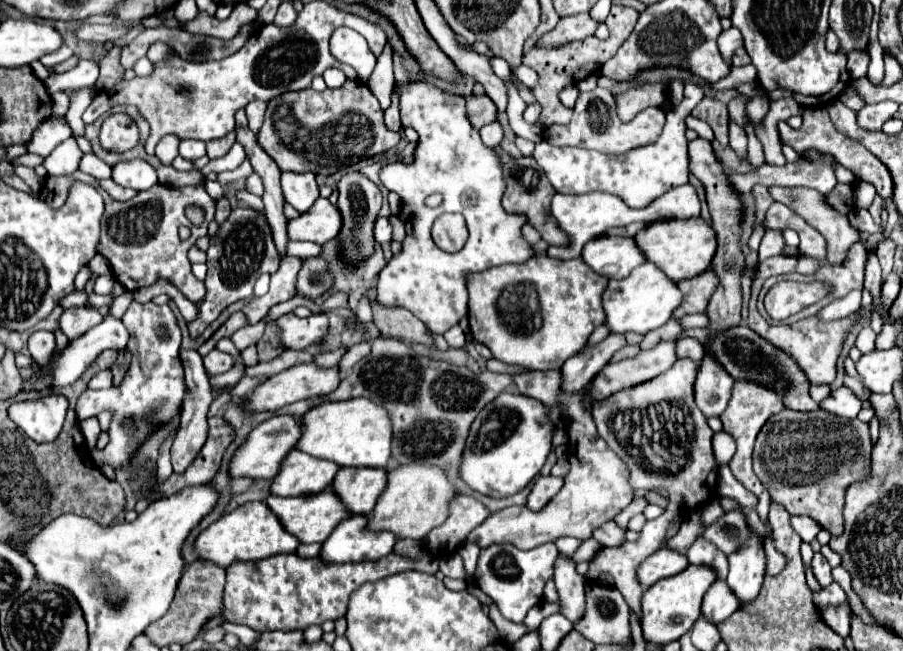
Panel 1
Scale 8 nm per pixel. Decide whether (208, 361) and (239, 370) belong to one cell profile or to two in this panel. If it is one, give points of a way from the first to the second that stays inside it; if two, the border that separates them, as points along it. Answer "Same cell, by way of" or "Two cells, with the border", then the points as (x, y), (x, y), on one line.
Two cells, with the border (225, 373), (232, 369), (232, 367), (235, 365), (235, 359)

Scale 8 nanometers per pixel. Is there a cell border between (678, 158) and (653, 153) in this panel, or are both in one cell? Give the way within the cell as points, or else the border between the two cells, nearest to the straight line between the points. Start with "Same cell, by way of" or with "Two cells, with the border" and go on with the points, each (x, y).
Same cell, by way of (679, 157)

